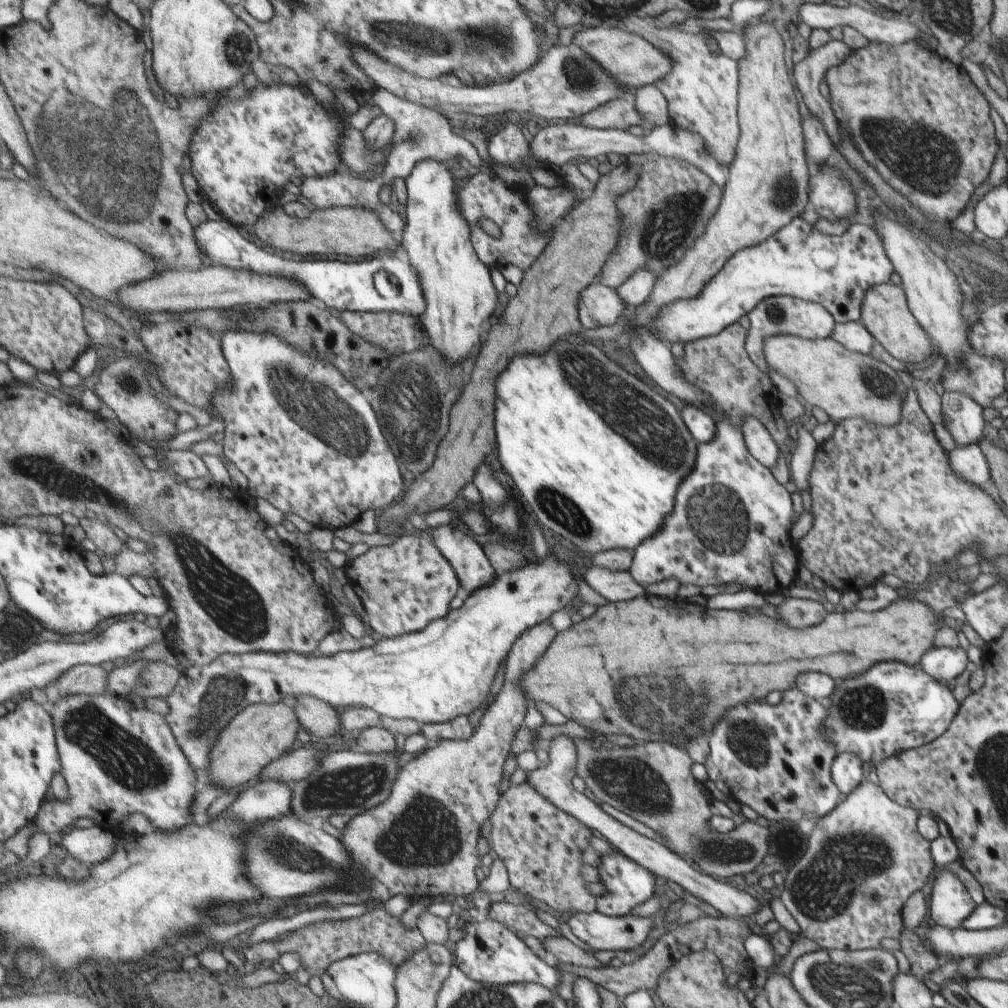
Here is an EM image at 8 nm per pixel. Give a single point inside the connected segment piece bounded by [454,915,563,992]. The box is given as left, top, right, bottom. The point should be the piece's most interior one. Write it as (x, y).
(489, 952)

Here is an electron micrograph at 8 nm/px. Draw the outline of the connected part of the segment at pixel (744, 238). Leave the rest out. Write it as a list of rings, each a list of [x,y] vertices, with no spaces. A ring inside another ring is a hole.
[[[765,18],[750,25],[746,25],[743,32],[743,41],[745,42],[745,53],[740,60],[740,127],[741,136],[738,144],[738,154],[733,162],[728,166],[729,177],[725,186],[722,204],[711,222],[707,225],[705,233],[695,240],[695,246],[691,247],[688,252],[674,266],[663,273],[653,286],[653,291],[649,300],[635,309],[636,316],[631,323],[631,329],[628,328],[627,334],[646,327],[653,333],[653,320],[657,312],[664,306],[673,303],[678,299],[691,299],[696,295],[699,296],[701,288],[720,272],[721,268],[744,247],[753,247],[764,243],[770,239],[782,227],[792,223],[794,216],[798,216],[806,202],[808,202],[808,166],[806,166],[806,155],[804,154],[804,137],[802,136],[802,116],[798,112],[798,100],[794,94],[792,80],[788,76],[788,68],[784,62],[784,40],[780,32],[765,22]],[[782,178],[792,178],[794,184],[800,186],[800,208],[798,202],[794,208],[786,208],[782,204],[776,206],[776,186],[782,182]]]

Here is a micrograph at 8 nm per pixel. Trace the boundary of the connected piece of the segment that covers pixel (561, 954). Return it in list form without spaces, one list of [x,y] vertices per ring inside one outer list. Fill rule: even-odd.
[[[552,935],[542,941],[549,957],[556,957],[560,963],[575,964],[583,967],[603,967],[592,953],[583,951],[563,935]]]

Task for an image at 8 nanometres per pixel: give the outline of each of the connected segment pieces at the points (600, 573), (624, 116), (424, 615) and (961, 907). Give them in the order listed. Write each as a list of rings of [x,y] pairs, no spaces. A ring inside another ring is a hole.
[[[593,566],[587,571],[585,581],[612,603],[631,601],[646,594],[645,586],[629,570],[615,571]]]
[[[630,98],[612,99],[596,110],[583,116],[583,125],[593,129],[622,129],[630,125],[640,125],[641,116]]]
[[[404,534],[391,545],[370,547],[365,554],[348,563],[347,569],[350,584],[365,609],[365,624],[369,632],[376,630],[378,634],[388,638],[424,631],[433,620],[444,618],[450,612],[454,612],[455,610],[450,608],[450,601],[465,588],[453,565],[446,560],[437,544],[434,544],[434,539],[426,534]]]
[[[943,868],[942,874],[935,878],[932,896],[933,899],[931,900],[928,915],[936,924],[947,929],[962,928],[963,923],[978,907],[966,887],[956,878],[956,875],[946,871],[945,868]]]

